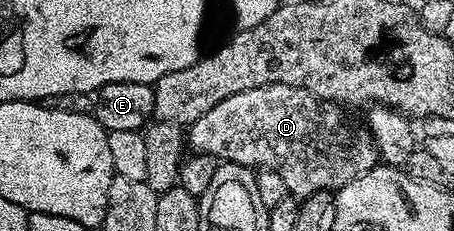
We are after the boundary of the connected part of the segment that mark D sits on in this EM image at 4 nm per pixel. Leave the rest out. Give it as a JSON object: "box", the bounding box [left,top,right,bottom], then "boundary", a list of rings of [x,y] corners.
{"box":[188,84,380,198],"boundary":[[[269,84],[268,86],[260,86],[256,90],[244,90],[240,94],[232,94],[232,98],[224,98],[224,102],[220,102],[216,106],[212,106],[212,110],[208,110],[208,114],[204,114],[200,118],[196,118],[194,124],[188,128],[188,148],[191,153],[201,154],[203,156],[213,156],[215,161],[229,162],[232,164],[244,164],[247,168],[258,170],[269,170],[279,172],[284,178],[284,186],[287,193],[295,198],[305,198],[316,194],[317,192],[337,193],[339,188],[348,186],[348,182],[352,182],[357,176],[362,176],[369,168],[379,167],[380,157],[378,148],[374,145],[374,140],[365,127],[357,128],[354,124],[346,121],[346,116],[341,107],[333,102],[320,100],[313,96],[308,90],[297,88],[296,86],[284,86],[283,84]]]}

